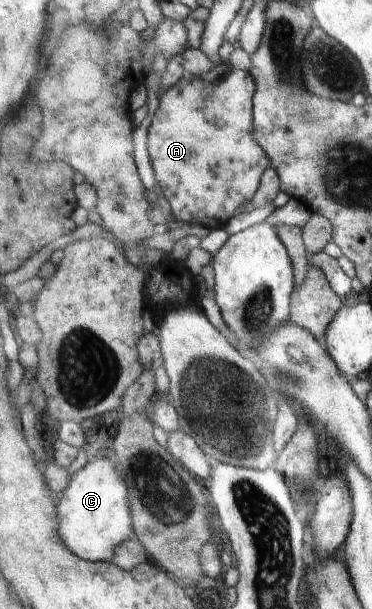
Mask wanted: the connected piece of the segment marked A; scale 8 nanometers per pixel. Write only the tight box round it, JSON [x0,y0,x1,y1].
[150,68,271,228]

